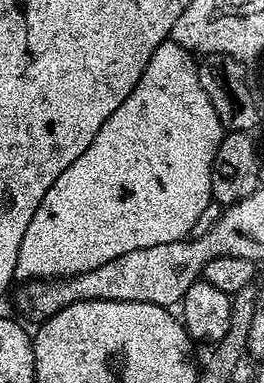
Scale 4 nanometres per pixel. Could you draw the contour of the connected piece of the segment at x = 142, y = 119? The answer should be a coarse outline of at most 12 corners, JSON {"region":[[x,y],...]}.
{"region":[[150,55],[42,195],[24,283],[185,240],[225,132],[197,58]]}

